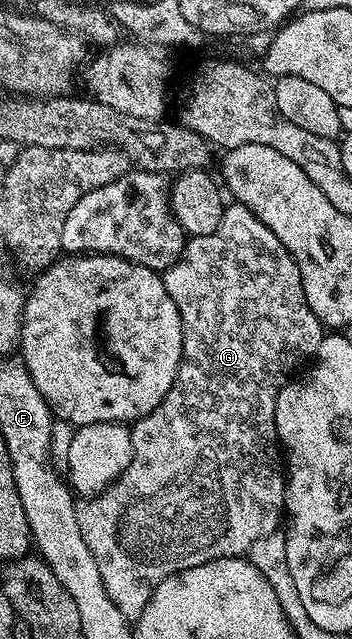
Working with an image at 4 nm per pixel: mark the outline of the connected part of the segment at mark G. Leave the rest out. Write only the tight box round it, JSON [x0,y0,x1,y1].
[77,202,324,621]

